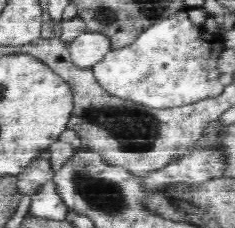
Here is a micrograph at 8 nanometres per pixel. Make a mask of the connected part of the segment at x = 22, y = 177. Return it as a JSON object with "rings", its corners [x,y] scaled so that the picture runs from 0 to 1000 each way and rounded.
{"rings":[[[200,684],[149,689],[123,724],[77,759],[68,803],[89,855],[149,855],[191,803],[209,803],[234,768],[234,741]]]}

